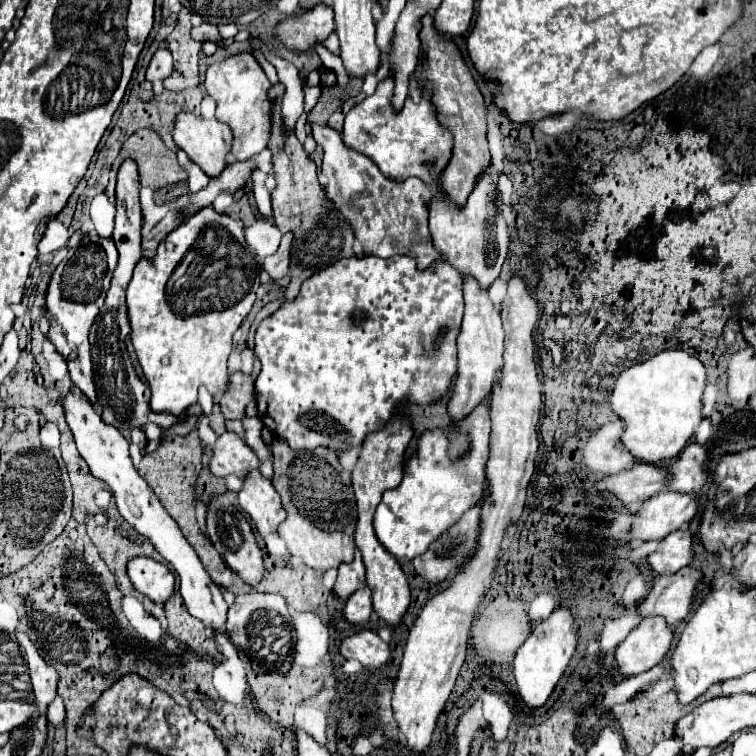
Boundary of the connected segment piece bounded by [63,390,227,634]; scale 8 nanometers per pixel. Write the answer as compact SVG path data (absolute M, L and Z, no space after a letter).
M73 390L67 392L63 398L63 410L67 424L75 436L75 444L83 460L89 464L91 474L101 478L109 484L109 488L115 494L115 504L119 508L119 514L145 538L151 540L155 550L175 568L181 580L181 596L185 600L187 610L205 622L207 628L215 628L221 634L225 634L225 618L227 618L227 604L223 600L223 590L211 580L207 570L203 568L203 562L195 554L195 548L187 542L183 532L179 530L177 522L171 520L167 510L161 506L153 490L147 486L147 482L137 474L137 470L131 464L129 458L129 442L123 438L123 434L115 428L105 424L99 414L95 412L95 406L89 402L85 394L75 394Z

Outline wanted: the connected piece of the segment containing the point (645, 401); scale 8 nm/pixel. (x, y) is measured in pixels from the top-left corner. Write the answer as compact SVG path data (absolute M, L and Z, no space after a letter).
M665 350L641 364L627 368L615 382L609 398L611 408L625 422L621 442L639 460L657 464L677 458L695 428L703 420L703 390L707 386L707 368L697 356L683 350Z

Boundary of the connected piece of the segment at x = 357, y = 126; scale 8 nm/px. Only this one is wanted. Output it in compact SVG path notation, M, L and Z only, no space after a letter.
M387 76L379 82L377 90L371 96L367 96L347 114L343 126L343 142L351 146L351 150L359 150L361 154L369 156L379 166L379 170L395 182L403 182L409 176L417 176L425 184L429 184L433 180L433 174L427 170L425 162L435 162L435 172L443 170L451 156L451 132L443 124L439 124L429 88L419 88L419 102L413 102L413 98L407 96L401 110L395 110L391 104L393 90L395 76Z

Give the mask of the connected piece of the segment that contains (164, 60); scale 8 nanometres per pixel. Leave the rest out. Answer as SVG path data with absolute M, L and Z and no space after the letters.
M159 48L159 52L155 52L149 68L147 68L147 80L155 82L155 80L165 80L169 78L173 72L173 58L171 52L167 48Z

